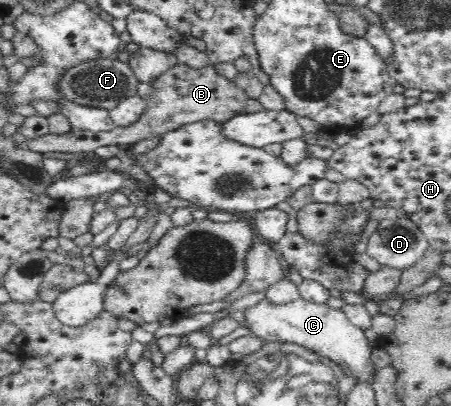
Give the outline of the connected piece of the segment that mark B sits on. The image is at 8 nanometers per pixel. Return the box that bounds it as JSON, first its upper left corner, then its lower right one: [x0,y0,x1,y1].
[25,63,247,157]

